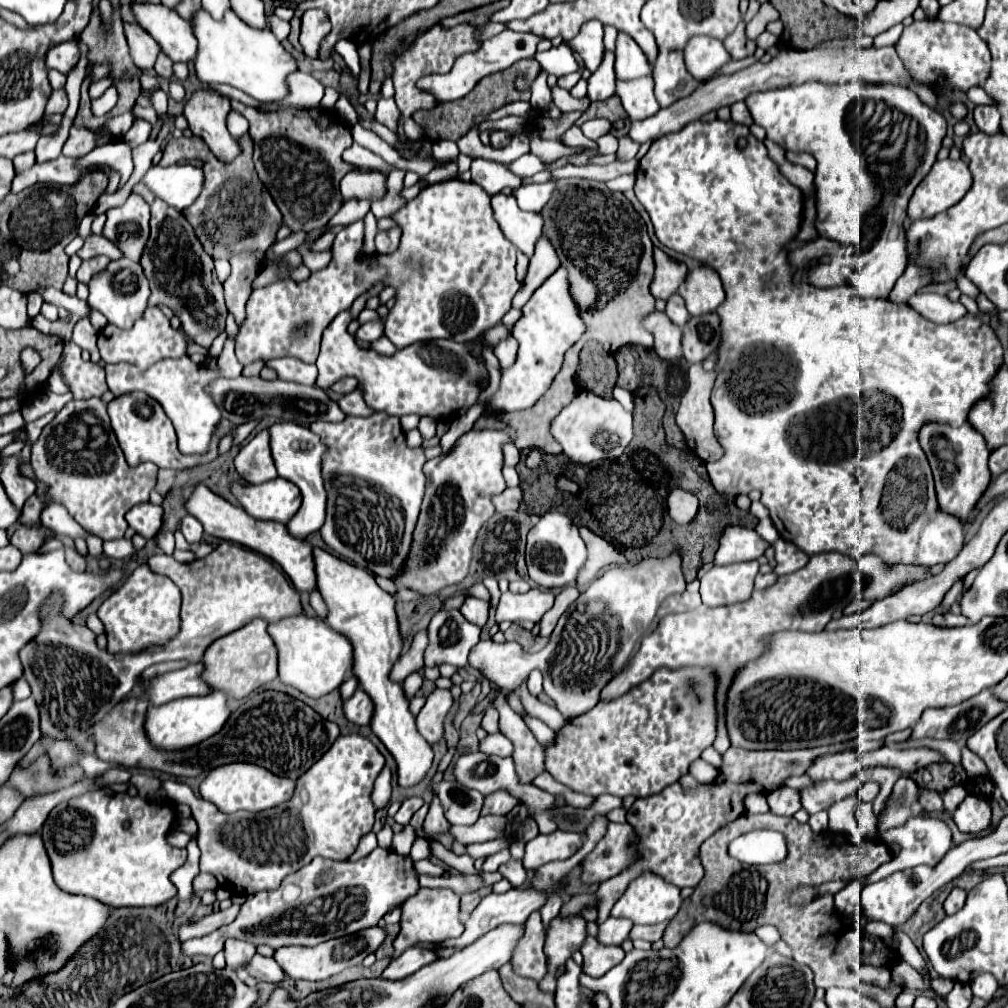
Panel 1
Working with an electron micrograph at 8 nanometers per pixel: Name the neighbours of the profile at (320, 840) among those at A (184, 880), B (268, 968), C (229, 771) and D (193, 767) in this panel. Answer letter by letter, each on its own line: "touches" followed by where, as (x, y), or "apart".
A: touches (199, 853)
B: apart
C: touches (248, 810)
D: touches (318, 759)

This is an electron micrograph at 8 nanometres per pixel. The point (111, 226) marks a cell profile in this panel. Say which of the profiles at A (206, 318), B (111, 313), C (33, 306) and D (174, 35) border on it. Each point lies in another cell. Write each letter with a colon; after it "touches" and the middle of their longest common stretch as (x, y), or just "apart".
A: touches (149, 221)
B: touches (131, 259)
C: apart
D: apart

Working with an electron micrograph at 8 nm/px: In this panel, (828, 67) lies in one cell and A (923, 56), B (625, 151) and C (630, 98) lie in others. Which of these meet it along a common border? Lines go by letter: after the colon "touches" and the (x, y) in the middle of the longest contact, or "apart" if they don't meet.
A: touches (902, 63)
B: touches (634, 139)
C: touches (647, 117)

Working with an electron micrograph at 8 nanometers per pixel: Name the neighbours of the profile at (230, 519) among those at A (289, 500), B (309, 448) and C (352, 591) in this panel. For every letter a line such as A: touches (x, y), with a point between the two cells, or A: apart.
A: touches (259, 519)
B: touches (293, 535)
C: touches (314, 567)

